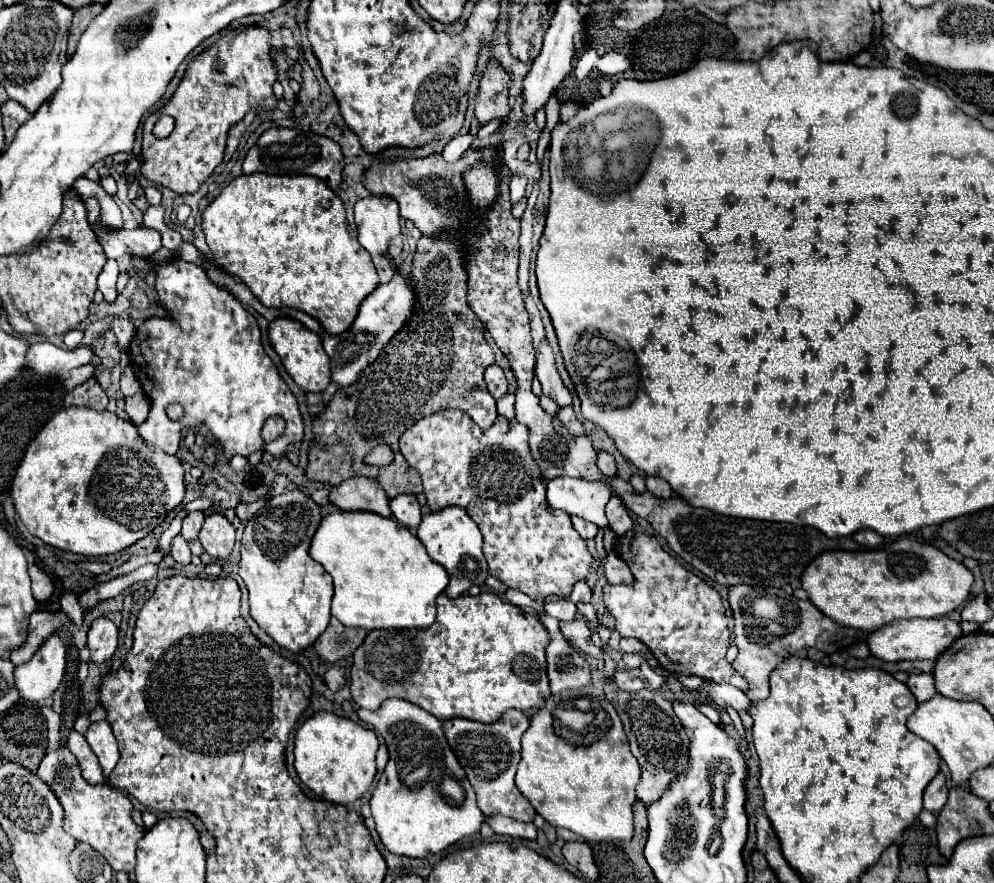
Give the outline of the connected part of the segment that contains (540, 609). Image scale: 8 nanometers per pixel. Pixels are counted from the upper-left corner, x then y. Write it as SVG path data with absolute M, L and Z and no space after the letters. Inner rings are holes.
M508 589L505 592L505 598L508 602L518 607L533 607L538 613L545 613L544 605L537 603L535 600L518 590Z

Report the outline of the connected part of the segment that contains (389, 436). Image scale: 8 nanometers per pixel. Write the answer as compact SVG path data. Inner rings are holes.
M448 230L436 236L422 236L418 240L418 248L414 254L414 268L412 268L412 282L416 284L418 292L416 312L412 320L406 324L406 328L402 328L398 336L394 336L388 342L388 346L376 358L376 362L368 366L354 384L340 388L328 402L326 410L314 418L314 428L312 428L314 440L310 444L308 452L310 462L306 468L306 476L310 480L320 480L338 486L348 478L368 476L378 480L390 498L396 498L398 494L420 494L422 492L420 474L404 460L404 456L398 450L398 438L406 428L410 428L416 420L428 414L436 414L440 410L450 410L450 408L466 412L482 430L494 424L498 416L496 400L492 400L484 384L484 370L494 362L494 350L488 346L484 338L484 324L478 320L478 316L470 310L466 302L468 252L462 238L464 238L462 232ZM378 444L388 444L390 450L394 450L394 460L386 466L372 466L364 462L366 454Z

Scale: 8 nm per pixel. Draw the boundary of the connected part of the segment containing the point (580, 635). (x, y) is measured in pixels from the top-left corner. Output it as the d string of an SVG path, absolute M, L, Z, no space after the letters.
M576 618L574 622L560 622L560 630L582 654L592 656L598 662L604 662L602 648L598 648L590 642L590 628L584 618Z

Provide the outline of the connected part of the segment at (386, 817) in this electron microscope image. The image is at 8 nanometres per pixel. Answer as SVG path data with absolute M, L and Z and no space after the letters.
M400 698L384 700L378 710L358 708L356 712L362 722L382 736L390 754L370 798L376 830L390 852L424 858L480 830L484 816L476 806L474 788L452 754L442 722L436 716L424 714L426 710Z

